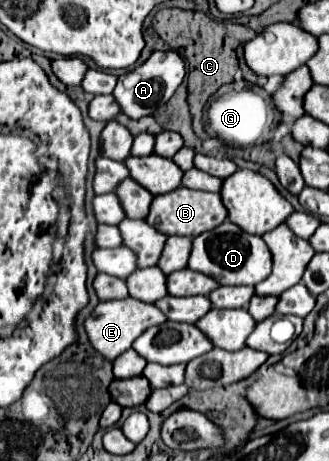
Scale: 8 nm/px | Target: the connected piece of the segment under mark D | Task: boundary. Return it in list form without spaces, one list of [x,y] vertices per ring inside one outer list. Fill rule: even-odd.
[[[223,221],[219,227],[193,237],[187,267],[213,277],[219,285],[255,285],[271,273],[271,251],[267,251],[259,235],[245,233],[231,221]]]

